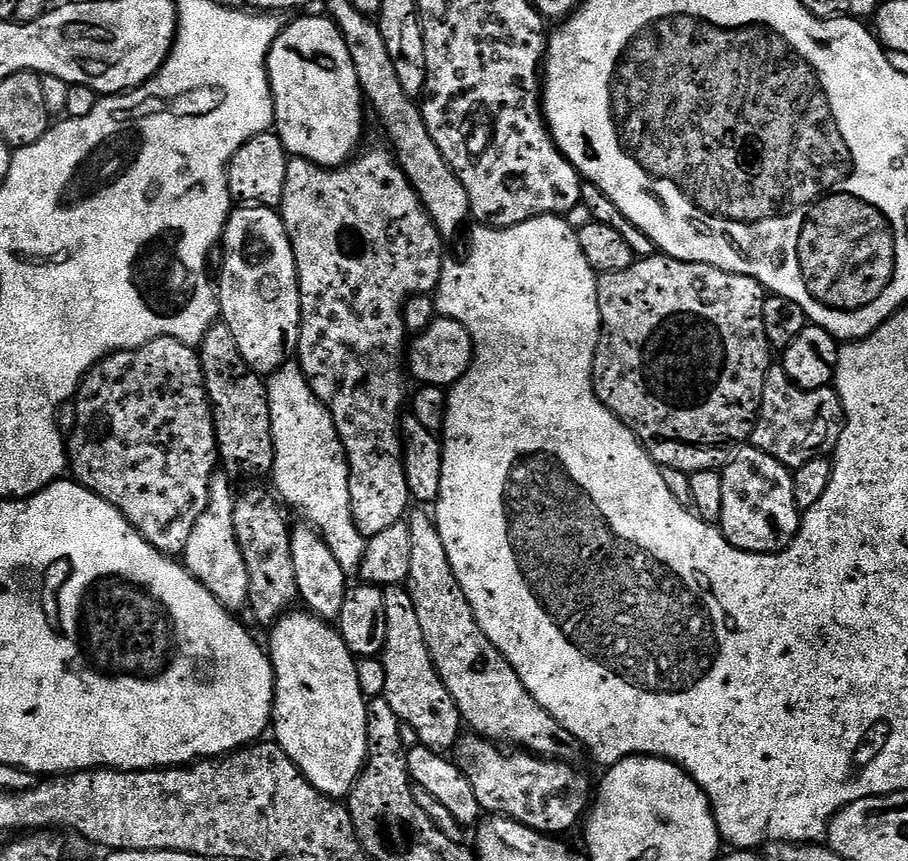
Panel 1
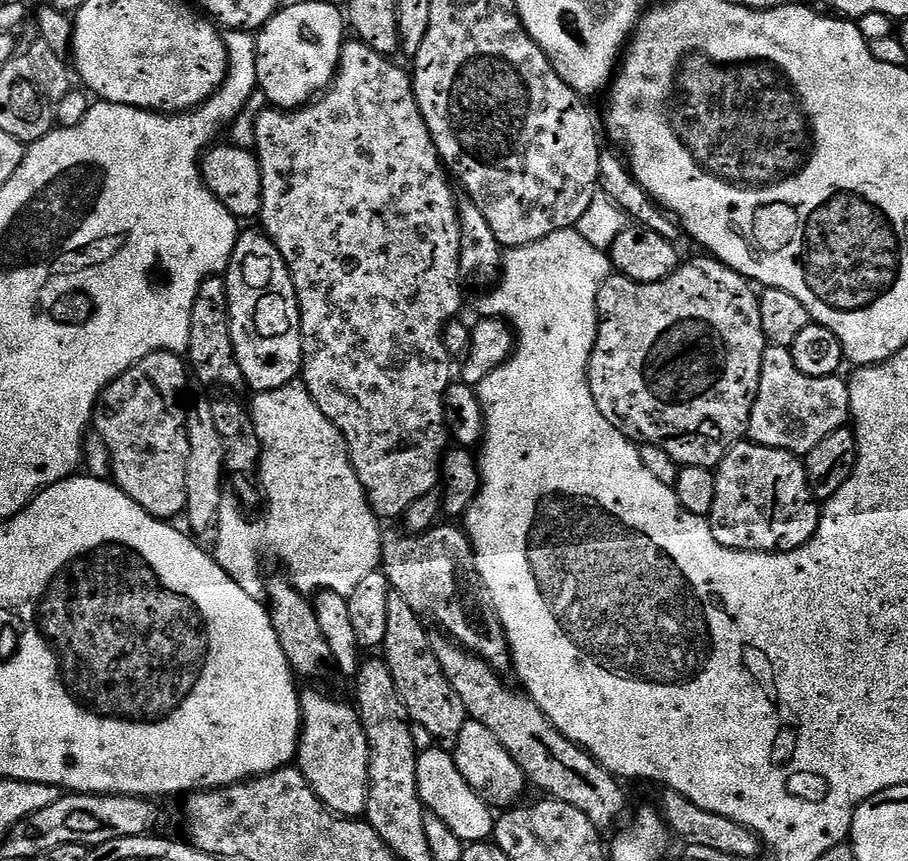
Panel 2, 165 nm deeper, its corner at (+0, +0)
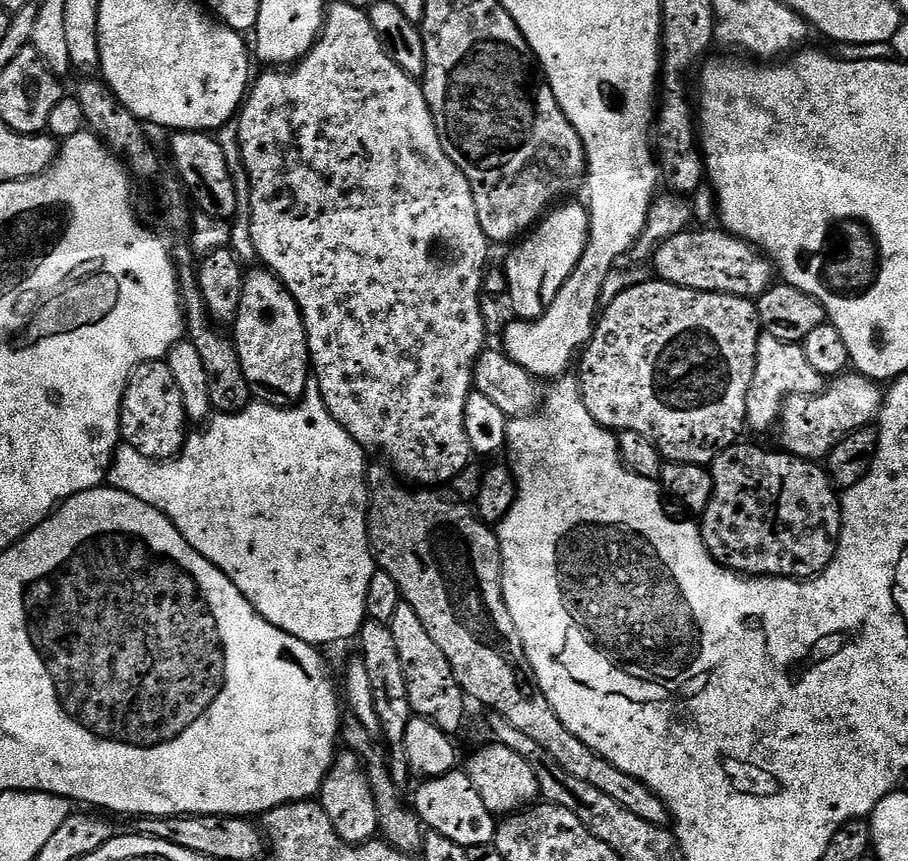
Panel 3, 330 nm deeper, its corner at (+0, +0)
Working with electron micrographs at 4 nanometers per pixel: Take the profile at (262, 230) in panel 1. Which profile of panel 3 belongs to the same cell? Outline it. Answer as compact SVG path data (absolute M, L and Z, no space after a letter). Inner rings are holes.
M256 266L253 272L251 269L245 275L242 306L238 306L234 331L234 343L242 362L242 374L252 388L253 397L257 401L273 404L276 408L291 408L299 404L310 379L310 357L308 339L304 333L304 319L300 316L300 307L295 298L284 289L283 282L269 269Z

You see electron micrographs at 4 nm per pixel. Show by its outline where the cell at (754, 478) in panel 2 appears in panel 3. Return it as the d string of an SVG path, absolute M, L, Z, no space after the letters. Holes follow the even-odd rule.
M744 443L732 444L710 465L714 490L700 524L704 545L729 572L738 572L749 578L786 576L789 580L811 580L830 566L838 550L841 501L838 489L819 463L803 460L791 452L767 452L756 444Z

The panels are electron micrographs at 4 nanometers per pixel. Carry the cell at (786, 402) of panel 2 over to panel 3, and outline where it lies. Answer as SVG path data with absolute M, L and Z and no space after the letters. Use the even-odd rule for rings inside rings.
M761 335L758 342L758 358L754 366L754 378L746 394L745 425L756 432L768 432L777 427L780 411L792 396L816 396L826 386L826 377L818 374L806 358L803 347L790 342L778 342L778 338Z

